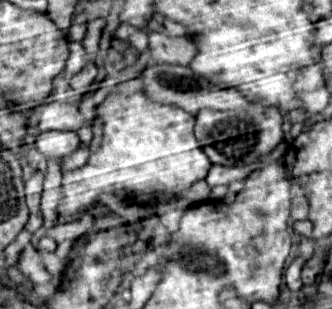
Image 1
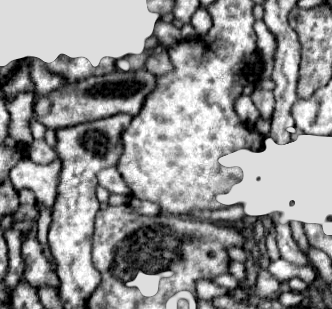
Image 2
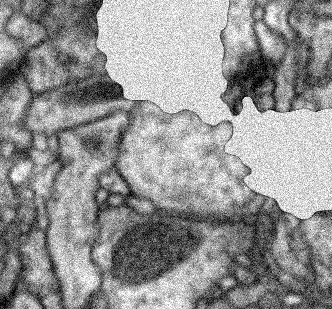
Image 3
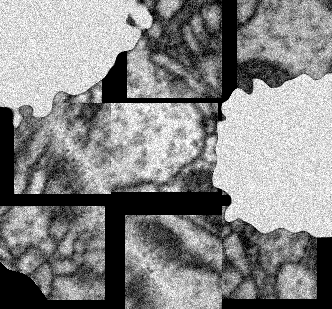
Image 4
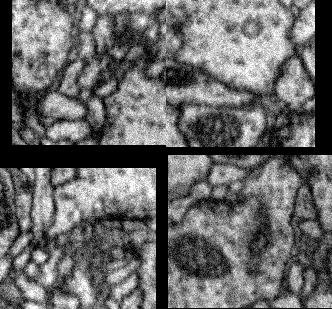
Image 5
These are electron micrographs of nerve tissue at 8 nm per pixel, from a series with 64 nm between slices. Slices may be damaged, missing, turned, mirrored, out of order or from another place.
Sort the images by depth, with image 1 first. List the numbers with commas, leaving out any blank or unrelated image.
1, 5, 4, 2, 3

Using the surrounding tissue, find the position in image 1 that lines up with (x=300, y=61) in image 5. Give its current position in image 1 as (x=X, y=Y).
(x=317, y=69)

